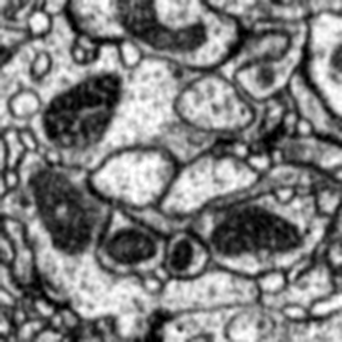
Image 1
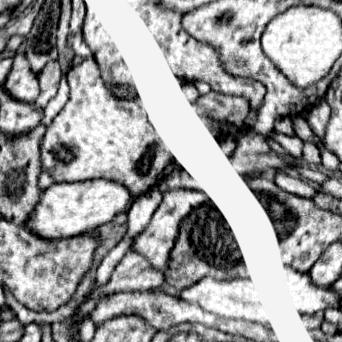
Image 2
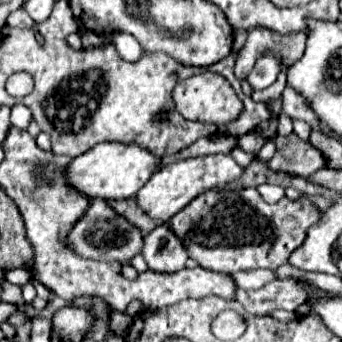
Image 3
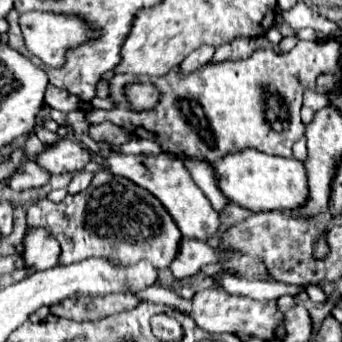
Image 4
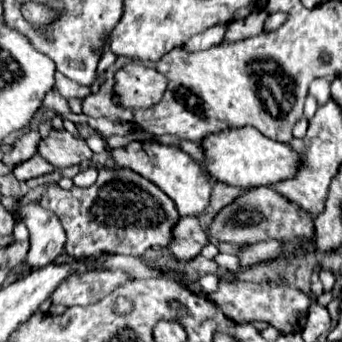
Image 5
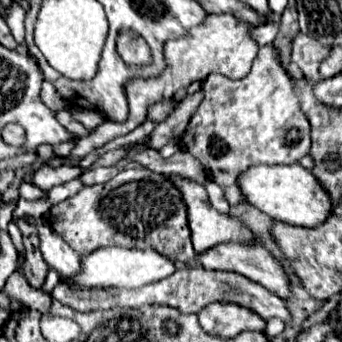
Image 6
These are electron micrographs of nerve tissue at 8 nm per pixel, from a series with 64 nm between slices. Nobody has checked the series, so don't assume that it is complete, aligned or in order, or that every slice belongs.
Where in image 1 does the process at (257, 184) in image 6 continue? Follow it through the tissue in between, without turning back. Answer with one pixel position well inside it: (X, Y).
(138, 178)

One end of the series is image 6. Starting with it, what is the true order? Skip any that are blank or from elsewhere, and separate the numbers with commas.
6, 2, 4, 5, 3, 1

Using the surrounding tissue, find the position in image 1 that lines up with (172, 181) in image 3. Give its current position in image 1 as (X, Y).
(182, 189)

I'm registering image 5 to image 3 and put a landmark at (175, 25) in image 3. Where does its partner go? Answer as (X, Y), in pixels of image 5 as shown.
(163, 13)

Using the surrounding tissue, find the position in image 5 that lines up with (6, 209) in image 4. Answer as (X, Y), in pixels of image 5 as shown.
(16, 196)

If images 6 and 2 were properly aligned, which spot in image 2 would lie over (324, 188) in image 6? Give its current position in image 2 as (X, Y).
(21, 209)

